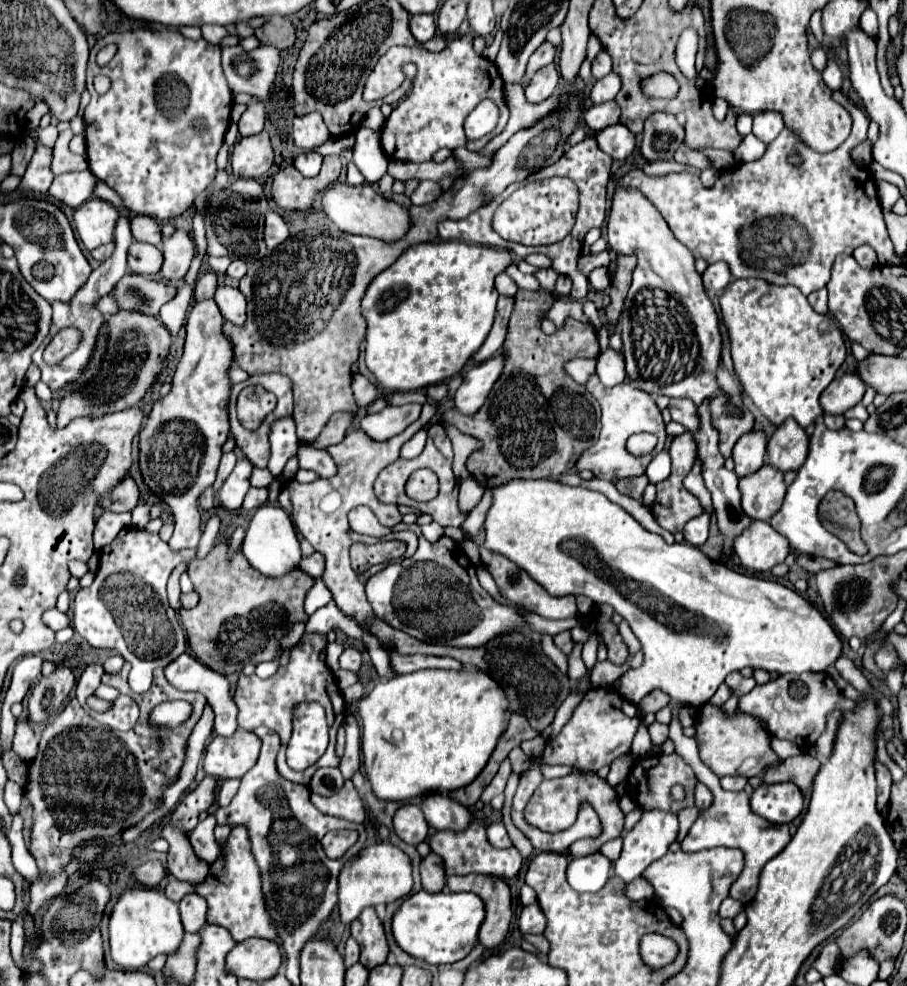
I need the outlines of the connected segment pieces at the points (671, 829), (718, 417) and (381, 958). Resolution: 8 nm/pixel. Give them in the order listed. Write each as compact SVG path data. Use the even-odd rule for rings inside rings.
M659 809L643 811L643 815L635 823L635 827L629 833L625 833L625 837L623 837L623 853L615 861L615 875L621 877L625 883L637 879L649 863L653 863L655 859L661 859L667 853L669 845L677 839L677 829L679 829L679 823L677 823L675 813L667 813L667 811L659 811Z
M719 391L711 399L711 411L713 411L713 425L721 435L721 443L719 443L721 453L725 457L731 457L731 449L739 441L739 437L753 429L755 417L749 411L741 393L729 395Z
M365 909L353 923L351 923L351 937L361 947L361 965L373 969L383 965L389 953L383 923L375 915L375 909Z

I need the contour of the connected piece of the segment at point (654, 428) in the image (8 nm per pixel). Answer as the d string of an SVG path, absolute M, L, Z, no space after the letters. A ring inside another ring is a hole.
M593 373L591 377L589 377L589 381L585 383L585 389L599 401L599 405L601 405L601 411L603 411L603 415L601 415L601 435L599 435L599 439L597 439L597 443L593 445L593 447L589 447L589 449L585 449L583 453L581 453L581 457L577 459L577 469L579 471L583 471L583 469L589 469L595 477L599 477L599 479L607 479L607 481L617 481L617 479L623 479L623 477L635 477L635 475L643 475L645 473L645 469L647 469L647 465L649 465L649 461L653 459L653 455L657 453L657 451L653 451L653 453L649 453L649 455L643 455L643 457L633 457L633 455L629 455L627 453L627 449L625 449L625 441L631 437L631 435L635 435L635 433L643 433L643 431L647 431L647 433L653 433L653 435L657 435L657 445L655 447L659 447L659 451L663 449L663 445L665 445L665 423L663 423L663 417L661 417L661 411L657 409L657 405L655 405L655 401L645 393L645 391L641 391L641 389L637 389L635 385L631 385L631 383L621 383L621 385L617 385L617 387L605 387L601 381L599 381L599 377L597 377L597 373Z

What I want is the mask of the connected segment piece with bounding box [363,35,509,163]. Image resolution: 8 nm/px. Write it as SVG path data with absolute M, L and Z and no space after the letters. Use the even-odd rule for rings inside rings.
M463 35L459 39L453 39L443 51L431 53L422 47L393 47L389 49L379 61L371 75L367 77L363 99L365 101L377 101L383 99L385 95L393 93L401 83L403 83L403 63L415 63L417 65L417 75L415 75L415 85L409 91L409 97L397 103L393 113L387 119L387 125L381 135L381 145L383 151L387 153L389 159L403 159L403 161L429 161L435 151L441 147L447 149L457 149L457 147L467 147L471 151L479 151L485 147L495 135L499 135L507 121L509 121L509 109L503 99L503 79L497 71L497 67L487 61L485 57L477 55L473 51L473 35ZM491 99L499 111L499 125L485 135L483 139L477 139L469 143L463 133L463 123L467 115L483 101Z

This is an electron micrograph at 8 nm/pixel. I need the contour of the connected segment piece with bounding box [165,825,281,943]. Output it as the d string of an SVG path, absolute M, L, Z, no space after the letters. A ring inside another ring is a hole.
M235 825L231 829L231 835L227 837L225 845L219 845L219 857L211 863L211 869L209 869L209 875L205 877L205 881L183 883L183 881L169 877L165 895L171 901L179 903L183 899L183 895L189 891L205 897L205 901L209 903L207 923L223 925L237 943L245 941L249 937L267 937L267 939L281 943L281 937L267 913L265 895L261 889L261 873L259 873L259 867L251 853L251 839L249 839L245 825Z

